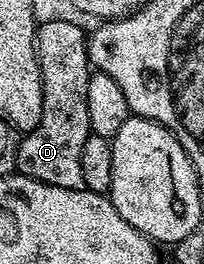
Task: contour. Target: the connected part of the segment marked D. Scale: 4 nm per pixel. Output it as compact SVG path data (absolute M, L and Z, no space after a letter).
M45 20L37 25L37 61L41 67L43 114L17 146L17 172L51 186L82 190L83 169L79 158L83 142L91 135L87 118L87 82L91 75L87 32L73 20Z

